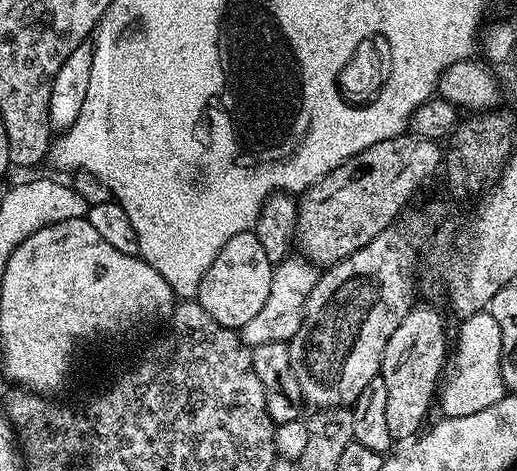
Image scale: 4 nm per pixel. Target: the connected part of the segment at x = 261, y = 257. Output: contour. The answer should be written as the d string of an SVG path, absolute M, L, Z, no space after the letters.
M252 230L242 232L234 236L234 240L226 240L222 252L214 256L214 264L210 264L210 268L206 268L206 276L202 276L202 284L198 288L195 301L200 302L202 308L206 308L206 312L210 312L214 320L218 320L218 324L238 332L262 309L262 304L266 304L266 296L270 296L273 265L270 260L266 260L266 252L262 249L262 244L258 244L256 233Z

